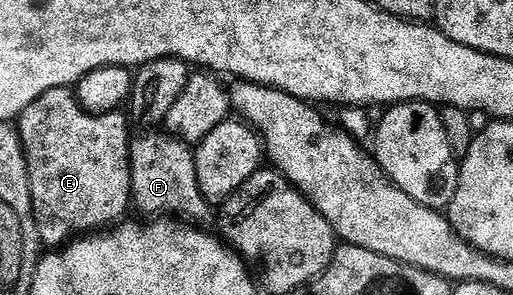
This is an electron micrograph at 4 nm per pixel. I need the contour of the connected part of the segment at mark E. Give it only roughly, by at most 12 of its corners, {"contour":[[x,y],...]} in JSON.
{"contour":[[68,88],[20,113],[45,247],[130,210],[122,115]]}

